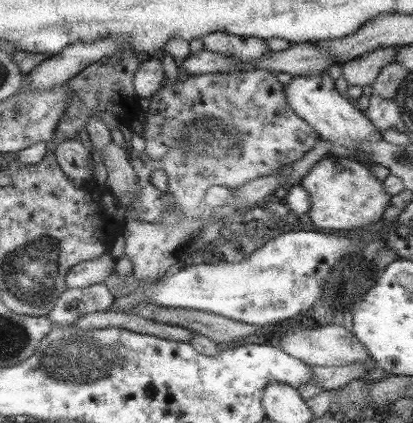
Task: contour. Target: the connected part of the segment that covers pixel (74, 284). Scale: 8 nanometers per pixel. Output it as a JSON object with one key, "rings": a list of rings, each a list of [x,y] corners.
{"rings":[[[104,255],[104,257],[72,266],[66,275],[65,288],[68,290],[86,288],[102,282],[106,275],[114,272],[116,261],[112,256]]]}

